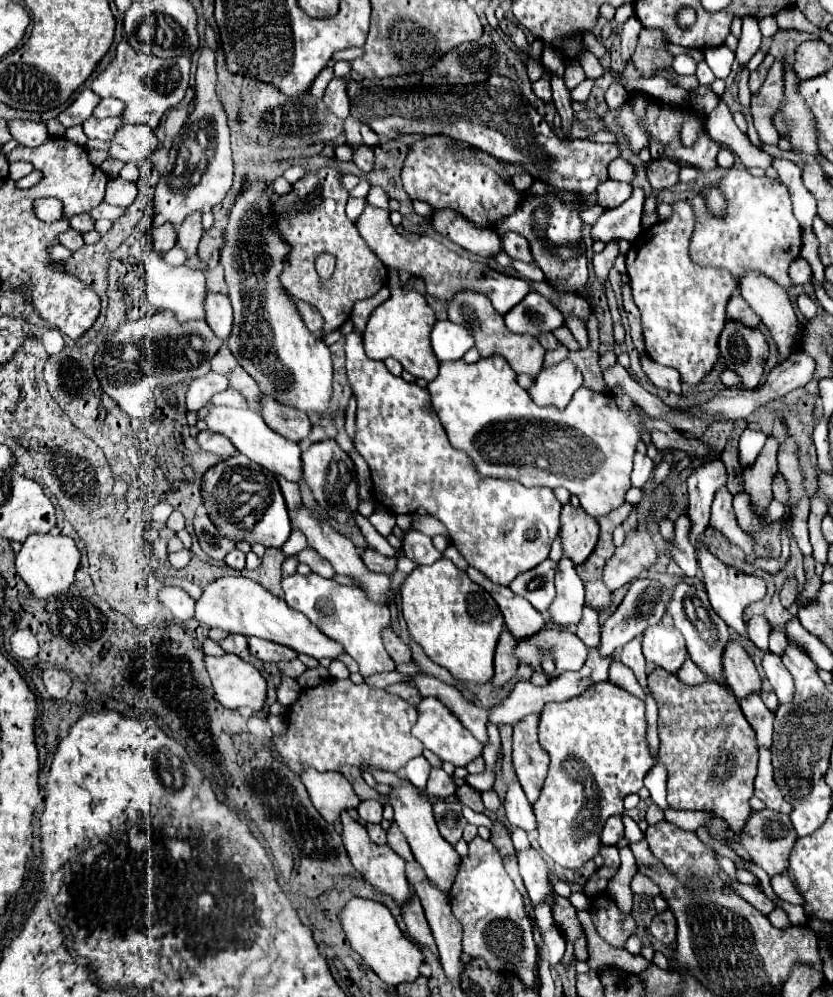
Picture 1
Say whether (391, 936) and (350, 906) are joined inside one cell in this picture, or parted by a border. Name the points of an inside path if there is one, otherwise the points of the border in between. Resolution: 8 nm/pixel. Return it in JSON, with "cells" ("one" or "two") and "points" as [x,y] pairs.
{"cells":"one","points":[[390,927]]}

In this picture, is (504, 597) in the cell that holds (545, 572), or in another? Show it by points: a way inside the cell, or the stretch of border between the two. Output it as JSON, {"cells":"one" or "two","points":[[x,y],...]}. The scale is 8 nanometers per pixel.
{"cells":"two","points":[[509,586],[509,589],[511,589],[511,591],[513,591],[515,595],[520,595],[521,597],[524,597],[542,616],[547,617]]}

